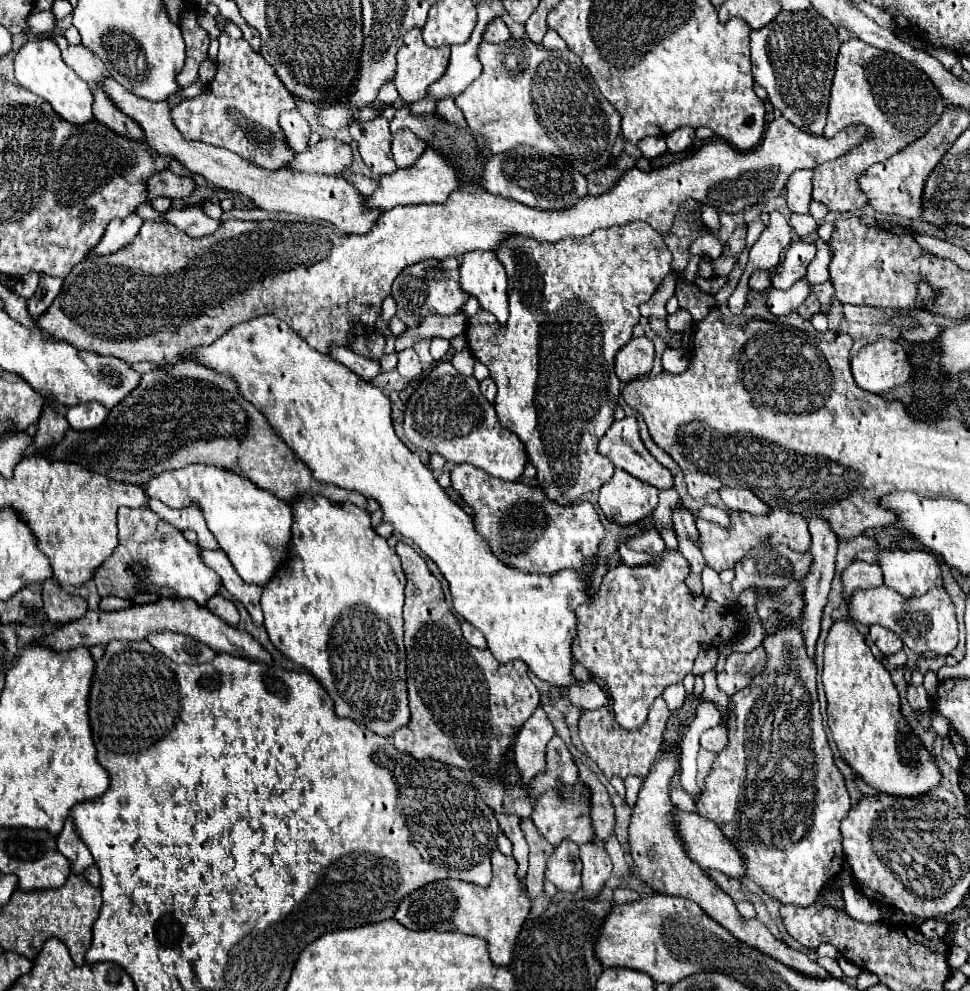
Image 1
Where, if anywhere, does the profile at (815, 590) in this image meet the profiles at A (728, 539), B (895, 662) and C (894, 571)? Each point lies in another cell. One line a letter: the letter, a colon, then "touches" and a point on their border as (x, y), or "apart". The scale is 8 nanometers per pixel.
A: touches (809, 534)
B: apart
C: apart

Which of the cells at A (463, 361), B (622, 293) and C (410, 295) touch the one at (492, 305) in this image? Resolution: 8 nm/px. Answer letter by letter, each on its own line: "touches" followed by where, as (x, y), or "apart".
A: apart
B: touches (494, 314)
C: touches (459, 279)

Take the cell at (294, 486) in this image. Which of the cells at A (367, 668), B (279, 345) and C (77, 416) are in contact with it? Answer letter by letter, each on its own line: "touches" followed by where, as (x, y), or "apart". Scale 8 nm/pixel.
A: touches (332, 501)
B: touches (302, 459)
C: touches (90, 429)

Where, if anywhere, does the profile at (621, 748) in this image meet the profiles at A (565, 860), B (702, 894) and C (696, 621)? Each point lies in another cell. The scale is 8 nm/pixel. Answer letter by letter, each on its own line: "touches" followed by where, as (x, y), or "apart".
A: apart
B: touches (652, 765)
C: touches (642, 723)

